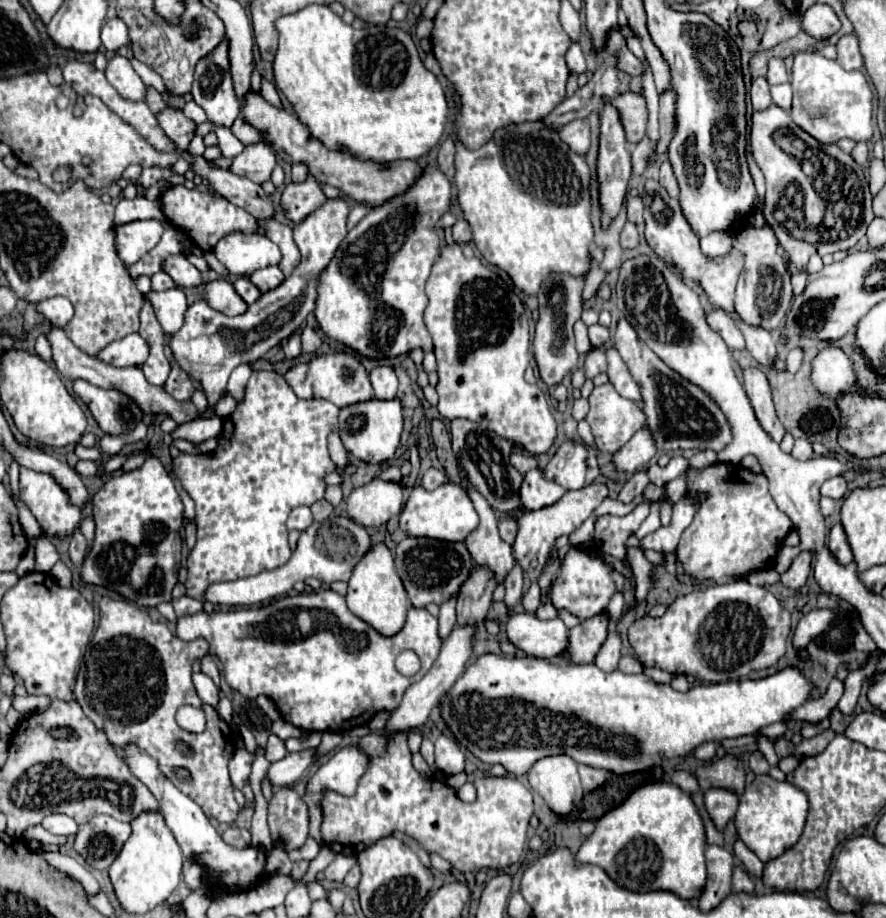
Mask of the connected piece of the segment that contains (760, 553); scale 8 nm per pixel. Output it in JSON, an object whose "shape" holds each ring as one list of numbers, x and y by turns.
{"shape":[[714,463,702,471,690,469,688,493,696,493,696,491,708,491,708,499,700,505,694,521,686,527,678,543,676,555,682,561,686,573,690,573,696,579,714,579,716,583,730,583,750,571,772,569,776,553,782,547,782,539,792,531,792,521,776,507,768,491,768,479,764,475,756,475,748,471,742,465]]}

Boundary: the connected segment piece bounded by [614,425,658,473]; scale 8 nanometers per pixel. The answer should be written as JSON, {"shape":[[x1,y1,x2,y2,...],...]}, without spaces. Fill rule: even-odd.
{"shape":[[644,425,618,453,614,453,614,465,620,471,634,473,640,465,646,465,656,455,654,433,648,425]]}

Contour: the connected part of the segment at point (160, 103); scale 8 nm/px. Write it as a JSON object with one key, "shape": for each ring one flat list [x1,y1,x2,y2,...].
{"shape":[[148,85,148,97,146,97,146,103,148,103,148,107,156,113,156,111,160,111,160,109,164,109,166,107,166,103,164,103,164,99,162,99,162,95,154,89,154,87,150,87]]}

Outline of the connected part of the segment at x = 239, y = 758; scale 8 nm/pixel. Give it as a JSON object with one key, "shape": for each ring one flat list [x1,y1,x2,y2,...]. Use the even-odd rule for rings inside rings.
{"shape":[[238,747,230,759,230,777,232,777,232,783,234,787,240,787,246,783,248,775,250,775,250,767,252,767,252,761,256,759,258,755,258,749,256,753,250,753,246,747]]}

